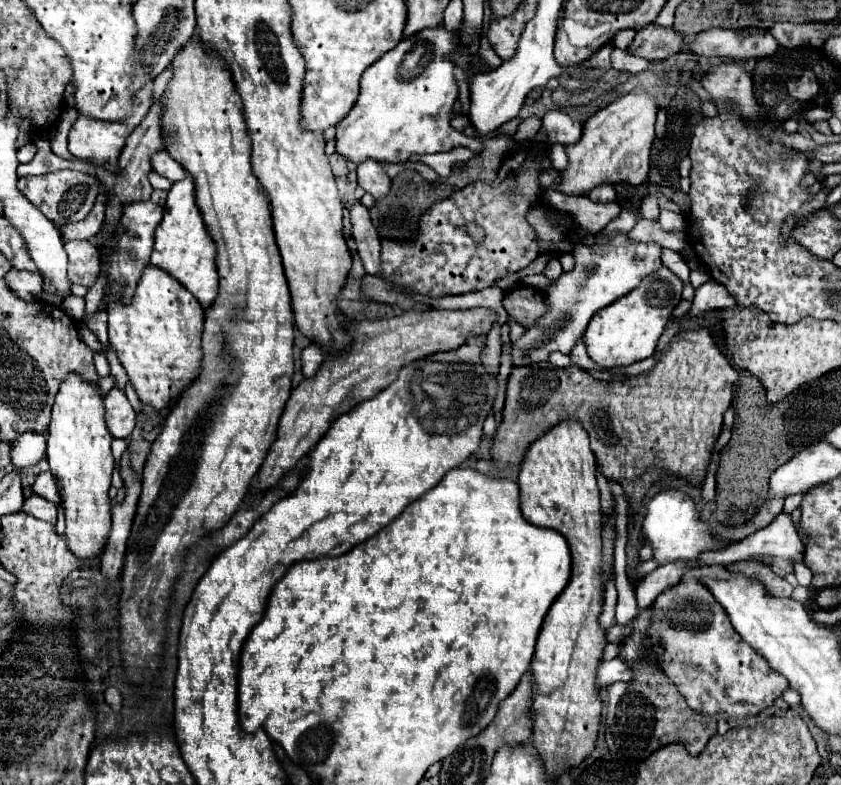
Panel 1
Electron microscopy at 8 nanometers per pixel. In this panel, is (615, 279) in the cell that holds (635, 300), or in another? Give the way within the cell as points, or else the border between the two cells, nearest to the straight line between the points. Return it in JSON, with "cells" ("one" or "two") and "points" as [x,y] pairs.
{"cells":"two","points":[[594,314],[610,305],[610,303],[614,303],[616,299],[620,299],[620,297],[639,287],[640,283],[649,274],[660,269]]}

